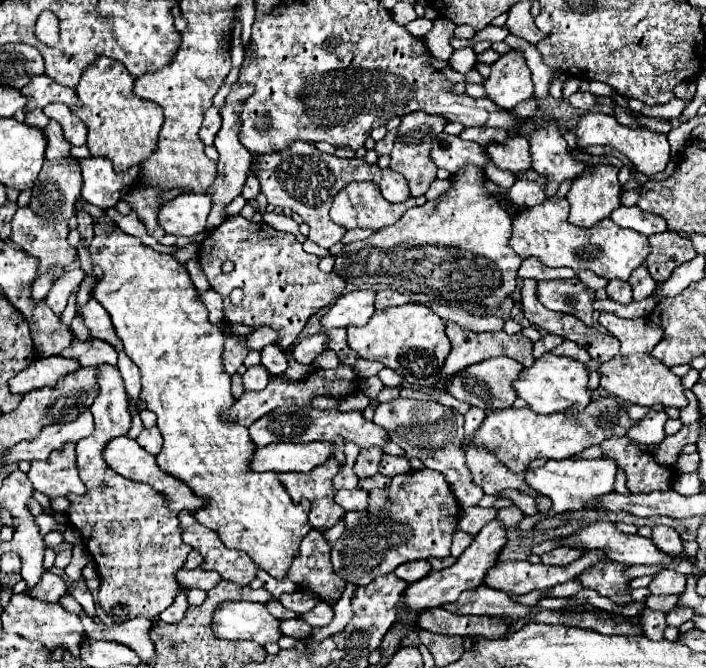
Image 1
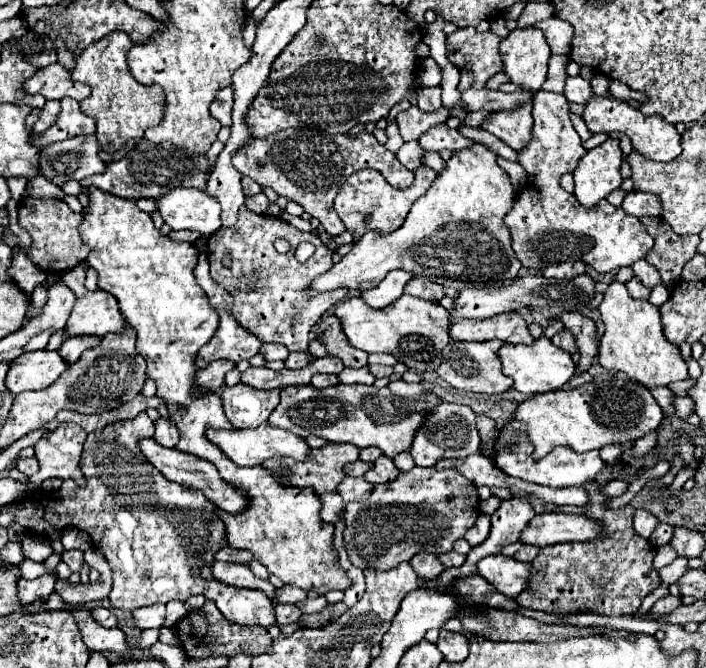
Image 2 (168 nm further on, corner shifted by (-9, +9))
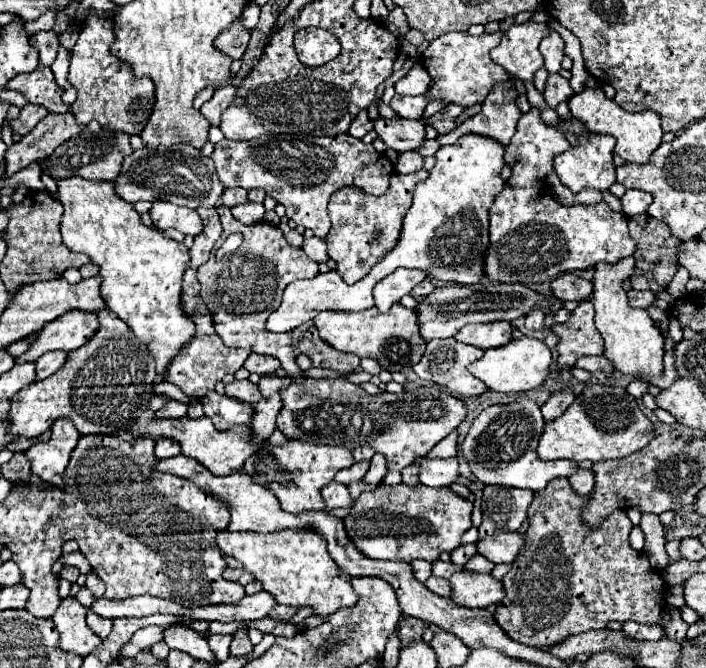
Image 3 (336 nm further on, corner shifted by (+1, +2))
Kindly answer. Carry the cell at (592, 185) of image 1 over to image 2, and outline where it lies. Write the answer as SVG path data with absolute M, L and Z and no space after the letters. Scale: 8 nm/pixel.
M607 139L599 147L585 153L583 161L573 171L575 197L581 205L593 207L623 183L619 167L623 153L619 139Z

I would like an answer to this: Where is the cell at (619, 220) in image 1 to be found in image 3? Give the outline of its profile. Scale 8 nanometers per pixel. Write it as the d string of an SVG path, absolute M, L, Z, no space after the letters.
M627 190L621 198L623 204L623 214L625 216L635 216L635 214L645 214L647 208L651 206L651 196L641 190Z

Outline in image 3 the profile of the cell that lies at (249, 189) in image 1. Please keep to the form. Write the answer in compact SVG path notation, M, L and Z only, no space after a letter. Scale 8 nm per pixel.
M225 188L221 194L221 202L225 206L237 206L237 204L245 204L247 200L247 190L245 188Z

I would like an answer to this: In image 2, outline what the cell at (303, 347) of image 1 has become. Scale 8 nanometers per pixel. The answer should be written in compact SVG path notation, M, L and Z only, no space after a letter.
M289 353L289 357L285 359L287 369L303 369L307 365L309 365L309 355L307 353Z

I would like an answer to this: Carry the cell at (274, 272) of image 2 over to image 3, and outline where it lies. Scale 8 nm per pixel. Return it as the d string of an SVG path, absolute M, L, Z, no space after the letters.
M227 206L219 208L223 236L215 248L233 232L243 234L243 244L235 250L235 254L227 256L225 260L207 260L203 266L197 268L197 280L201 284L201 298L207 304L215 330L227 346L245 348L257 354L269 354L281 360L281 368L293 378L293 382L303 384L305 376L299 368L293 352L293 330L275 334L265 328L265 322L273 310L281 304L281 294L285 286L293 280L301 278L315 278L319 274L317 262L309 260L303 248L293 248L287 244L283 232L267 222L245 226L237 218L231 216Z

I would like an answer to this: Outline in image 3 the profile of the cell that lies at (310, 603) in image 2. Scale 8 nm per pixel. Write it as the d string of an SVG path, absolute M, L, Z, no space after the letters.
M279 604L277 608L273 608L273 612L269 612L269 618L289 622L295 614L297 614L297 608L295 608L295 606L281 606L281 604Z

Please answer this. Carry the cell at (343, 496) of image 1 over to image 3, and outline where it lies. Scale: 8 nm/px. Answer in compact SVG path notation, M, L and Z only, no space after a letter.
M331 482L331 484L327 484L327 486L323 488L321 496L323 496L325 504L327 504L327 510L341 508L341 506L347 508L347 506L353 504L347 486L345 486L345 484L339 484L339 482Z

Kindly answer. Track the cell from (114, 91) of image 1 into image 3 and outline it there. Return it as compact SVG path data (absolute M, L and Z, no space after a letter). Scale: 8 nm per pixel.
M91 16L83 24L79 40L71 52L69 66L69 82L77 90L77 100L71 106L71 112L79 124L89 124L91 120L97 120L101 126L113 132L141 134L151 116L155 88L149 78L133 80L133 76L129 76L129 66L121 64L121 60L117 60L109 50L113 42L113 22L97 20L97 16Z

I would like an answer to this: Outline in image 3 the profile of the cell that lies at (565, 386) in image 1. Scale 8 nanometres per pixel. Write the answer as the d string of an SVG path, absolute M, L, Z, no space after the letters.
M523 336L505 346L485 350L485 354L469 366L469 372L477 376L481 382L485 382L485 386L489 386L495 392L517 394L517 392L527 392L527 390L543 386L545 380L549 378L551 362L553 362L551 350L541 340Z

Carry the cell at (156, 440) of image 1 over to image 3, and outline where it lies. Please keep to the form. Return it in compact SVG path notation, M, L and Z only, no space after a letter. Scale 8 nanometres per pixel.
M159 438L155 442L155 456L157 458L171 458L171 456L177 456L181 452L181 446L175 442L175 440L169 440L169 438Z

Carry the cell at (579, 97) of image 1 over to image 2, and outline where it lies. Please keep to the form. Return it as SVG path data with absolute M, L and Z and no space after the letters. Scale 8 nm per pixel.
M577 75L577 77L567 77L563 95L565 95L567 101L571 101L571 103L581 103L581 105L585 105L585 103L589 101L589 97L593 97L593 91L591 91L591 87L589 87L589 81L585 81L585 79L581 79L581 77Z

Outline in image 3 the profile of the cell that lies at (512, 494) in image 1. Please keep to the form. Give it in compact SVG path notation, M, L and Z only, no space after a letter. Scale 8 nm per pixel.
M447 458L447 460L423 460L419 480L425 486L449 486L459 482L459 460Z

